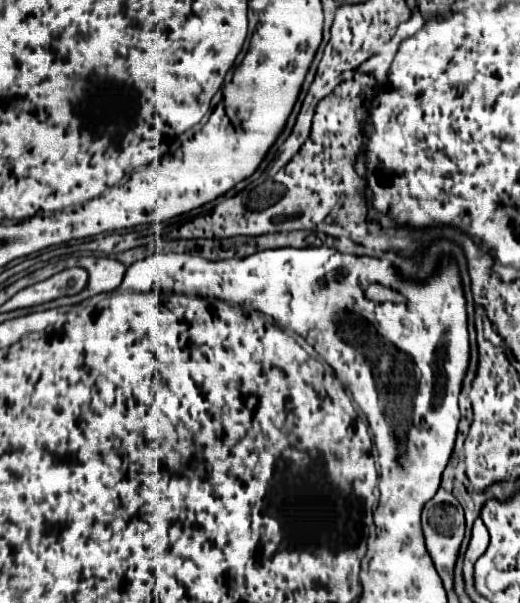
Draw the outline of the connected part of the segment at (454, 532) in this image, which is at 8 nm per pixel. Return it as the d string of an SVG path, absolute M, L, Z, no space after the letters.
M440 488L436 496L430 502L426 502L422 510L422 530L426 538L426 548L434 560L434 566L454 566L460 552L460 544L464 540L464 510L450 492Z

